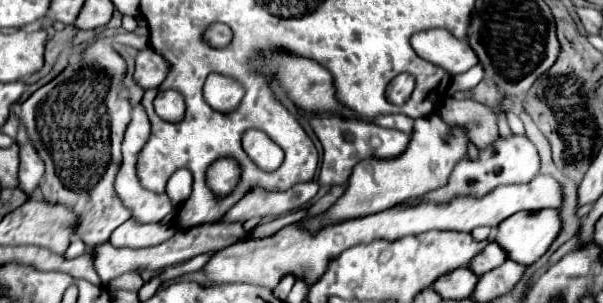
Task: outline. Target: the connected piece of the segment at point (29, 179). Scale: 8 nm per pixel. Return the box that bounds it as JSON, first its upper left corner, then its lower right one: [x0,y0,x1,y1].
[19,142,45,196]

